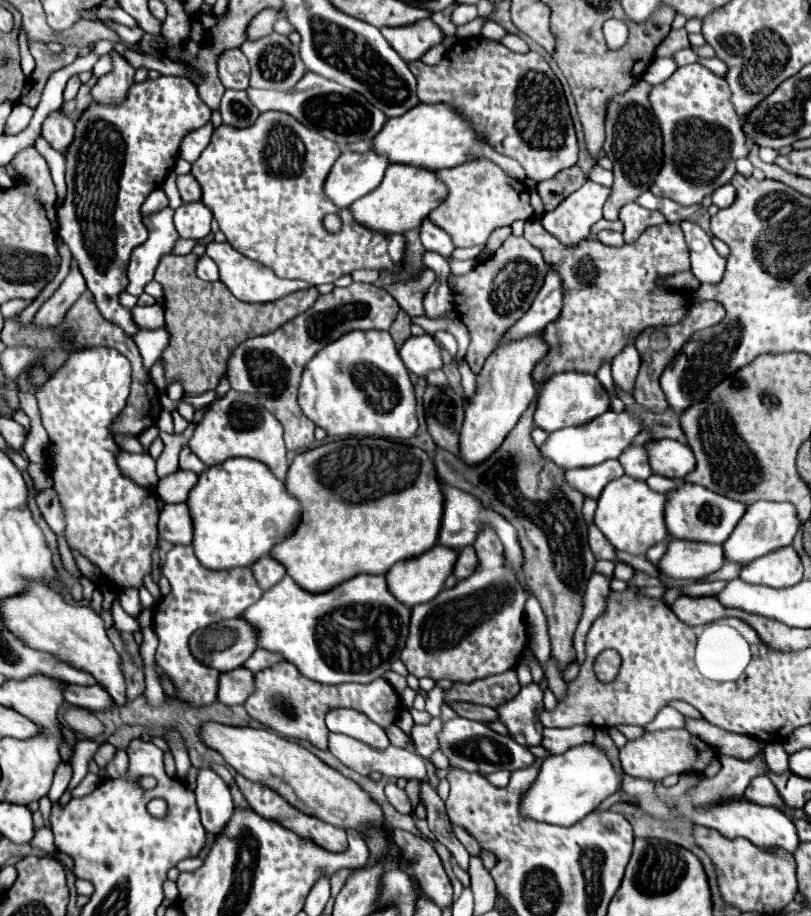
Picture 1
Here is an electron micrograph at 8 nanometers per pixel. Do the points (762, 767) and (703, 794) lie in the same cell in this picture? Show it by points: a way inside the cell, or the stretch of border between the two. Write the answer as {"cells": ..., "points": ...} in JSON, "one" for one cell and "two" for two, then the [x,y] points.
{"cells":"one","points":[[733,775]]}

